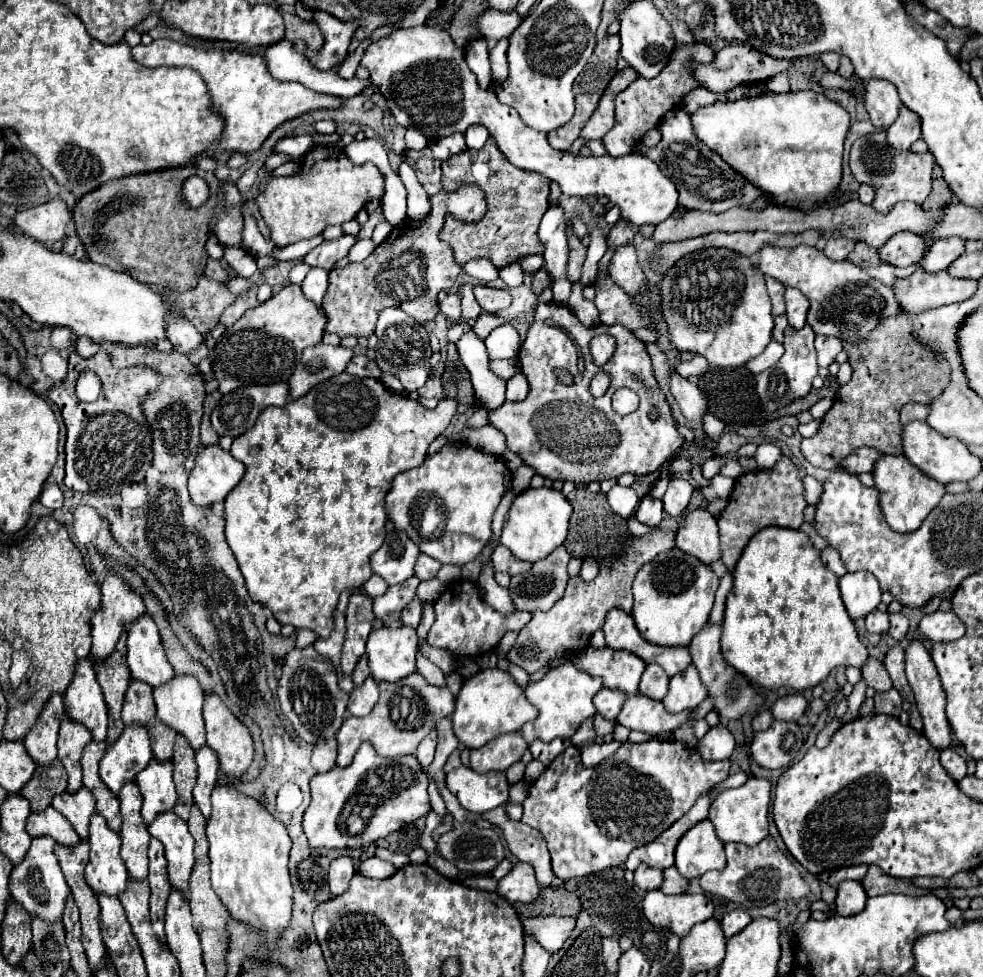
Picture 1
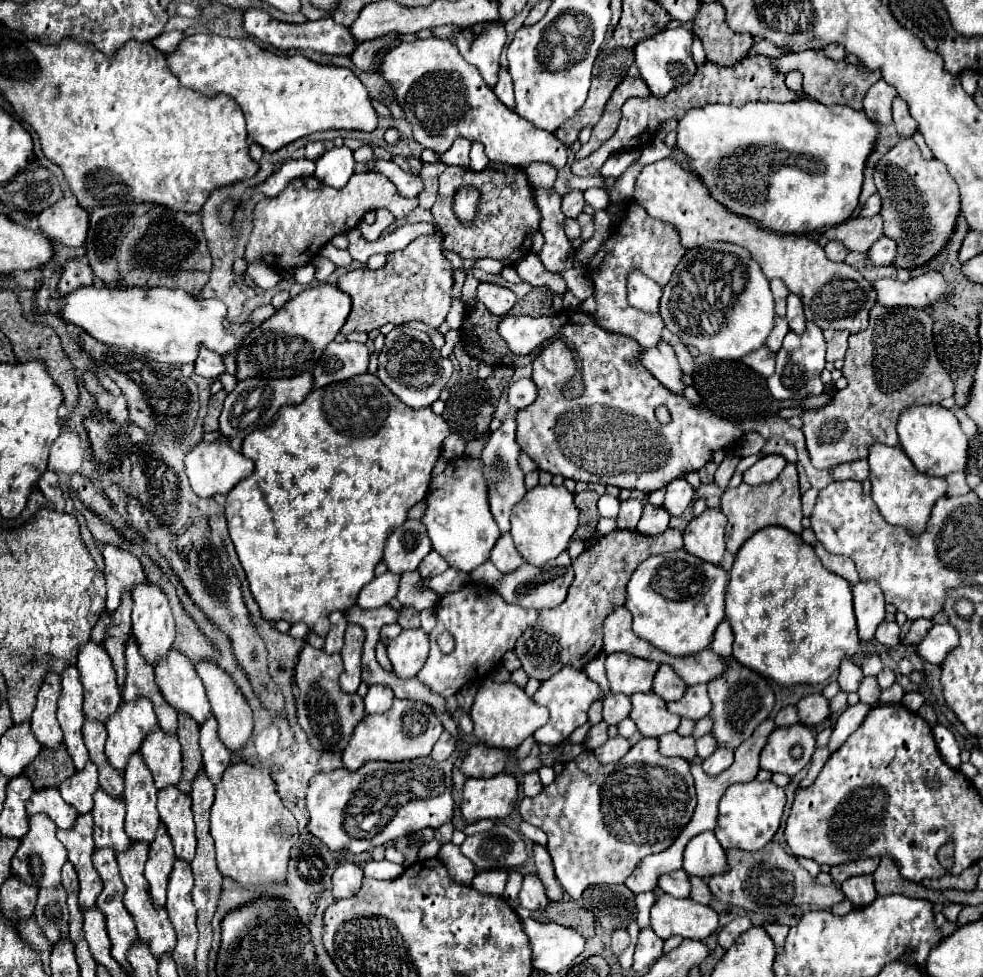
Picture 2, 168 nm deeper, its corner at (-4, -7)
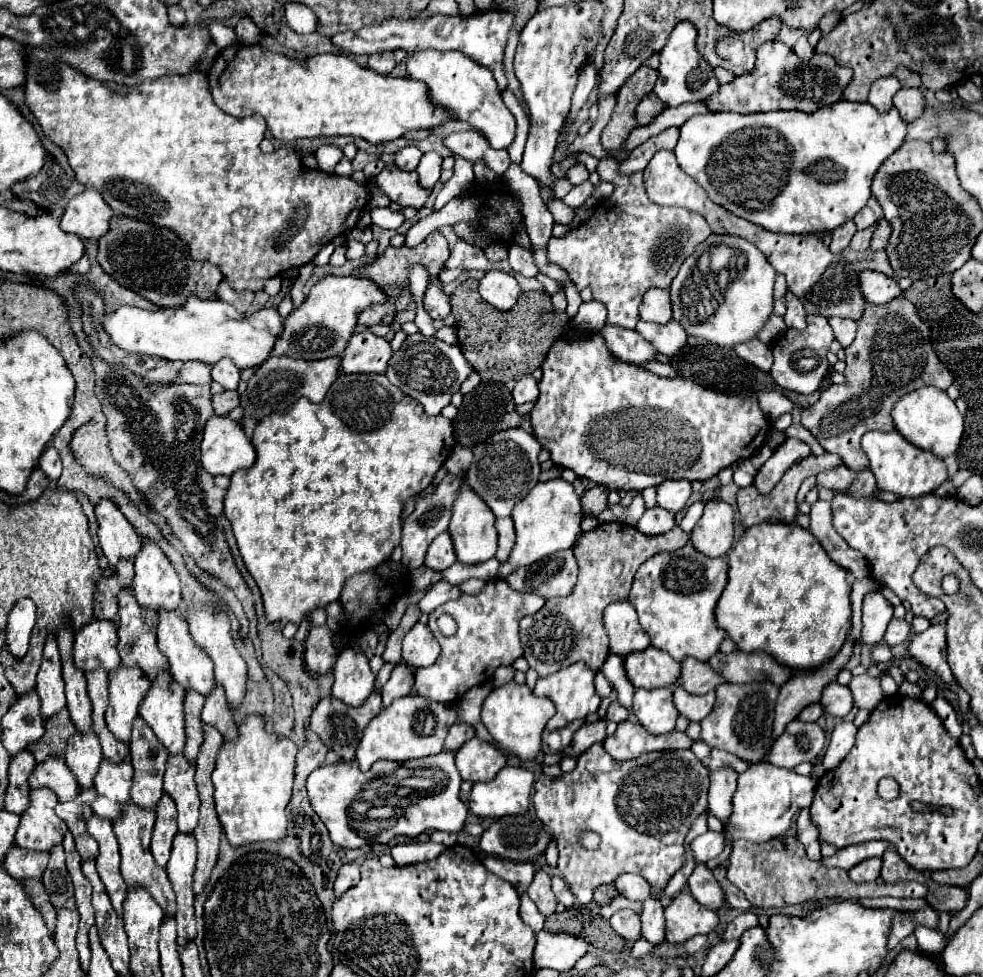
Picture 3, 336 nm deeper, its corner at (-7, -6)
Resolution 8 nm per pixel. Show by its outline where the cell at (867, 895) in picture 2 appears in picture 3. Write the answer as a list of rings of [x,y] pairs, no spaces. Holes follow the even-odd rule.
[[[866,858],[866,862],[850,868],[850,878],[854,882],[876,882],[880,878],[880,868],[882,868],[882,858]]]

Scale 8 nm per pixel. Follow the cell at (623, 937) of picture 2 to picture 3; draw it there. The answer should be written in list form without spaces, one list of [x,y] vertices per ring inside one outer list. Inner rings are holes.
[[[630,908],[618,910],[610,918],[610,924],[628,942],[634,942],[634,940],[640,938],[640,916],[634,910],[630,910]]]

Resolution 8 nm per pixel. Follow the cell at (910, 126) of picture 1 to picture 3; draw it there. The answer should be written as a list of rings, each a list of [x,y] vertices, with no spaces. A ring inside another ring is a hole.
[[[900,88],[894,94],[894,106],[900,110],[902,118],[906,122],[914,122],[916,118],[922,116],[926,108],[926,98],[920,88]]]

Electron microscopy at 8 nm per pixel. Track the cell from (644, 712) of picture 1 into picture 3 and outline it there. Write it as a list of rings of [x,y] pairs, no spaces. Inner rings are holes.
[[[638,688],[634,694],[632,710],[638,722],[650,734],[666,734],[674,730],[678,718],[678,712],[672,704],[672,688],[656,688],[656,690]]]

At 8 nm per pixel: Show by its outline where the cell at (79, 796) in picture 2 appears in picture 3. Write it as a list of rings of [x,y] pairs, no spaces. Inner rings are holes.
[[[92,728],[86,734],[78,734],[78,730],[72,734],[66,748],[66,762],[74,772],[80,788],[94,786],[94,776],[102,762],[102,748]]]

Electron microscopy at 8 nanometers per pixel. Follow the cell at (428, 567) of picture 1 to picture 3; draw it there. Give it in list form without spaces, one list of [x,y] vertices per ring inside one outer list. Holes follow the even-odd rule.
[[[444,530],[438,538],[434,538],[434,542],[430,544],[428,552],[426,552],[426,560],[424,564],[434,568],[436,572],[446,570],[448,566],[452,566],[456,562],[456,554],[454,554],[454,544],[450,538],[450,532]]]

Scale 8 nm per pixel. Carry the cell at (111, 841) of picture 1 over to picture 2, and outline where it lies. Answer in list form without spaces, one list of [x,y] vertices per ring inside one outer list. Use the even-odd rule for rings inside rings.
[[[101,789],[93,795],[93,799],[95,799],[95,805],[93,805],[95,849],[113,849],[115,853],[127,851],[131,843],[123,829],[125,803],[109,797]]]

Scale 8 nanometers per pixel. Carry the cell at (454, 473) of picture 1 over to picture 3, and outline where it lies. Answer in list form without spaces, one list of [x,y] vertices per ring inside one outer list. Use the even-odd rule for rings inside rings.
[[[464,482],[462,492],[458,494],[458,500],[454,502],[452,522],[448,526],[448,530],[452,534],[452,540],[454,540],[456,556],[458,556],[460,562],[478,564],[478,562],[486,562],[486,560],[494,558],[494,554],[496,554],[496,538],[498,538],[496,528],[494,528],[494,520],[496,518],[494,518],[494,514],[490,514],[490,508]]]

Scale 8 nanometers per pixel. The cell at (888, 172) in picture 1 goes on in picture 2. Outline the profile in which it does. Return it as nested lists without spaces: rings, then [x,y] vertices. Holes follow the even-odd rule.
[[[901,139],[895,147],[891,147],[881,157],[881,161],[875,167],[873,177],[875,177],[875,185],[877,185],[877,191],[883,201],[883,207],[879,213],[883,217],[883,233],[887,237],[895,239],[899,245],[897,257],[895,257],[895,267],[913,269],[913,267],[927,263],[931,257],[935,257],[943,249],[943,245],[947,243],[947,239],[951,237],[951,233],[955,229],[955,215],[959,211],[959,189],[957,189],[957,183],[953,181],[951,173],[937,159],[925,161],[913,139]]]

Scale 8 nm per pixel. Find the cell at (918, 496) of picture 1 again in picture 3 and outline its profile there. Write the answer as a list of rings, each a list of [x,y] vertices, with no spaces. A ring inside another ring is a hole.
[[[898,430],[866,432],[862,438],[862,450],[870,458],[870,470],[874,472],[880,490],[896,492],[904,498],[918,498],[930,494],[934,488],[938,488],[942,482],[948,480],[946,464],[934,458],[934,454],[928,454],[928,450],[918,450],[918,446],[906,442]]]

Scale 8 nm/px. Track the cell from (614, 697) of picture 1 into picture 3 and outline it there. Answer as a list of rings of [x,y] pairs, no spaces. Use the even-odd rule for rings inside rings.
[[[612,702],[606,710],[606,720],[612,720],[612,722],[624,722],[628,718],[628,710],[620,704],[620,702]]]

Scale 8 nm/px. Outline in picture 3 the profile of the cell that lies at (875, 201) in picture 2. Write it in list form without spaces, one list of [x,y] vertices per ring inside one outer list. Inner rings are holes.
[[[864,206],[856,216],[854,216],[854,222],[856,222],[856,226],[858,226],[858,230],[864,230],[864,228],[870,228],[870,226],[874,226],[874,222],[876,222],[876,216],[874,216],[874,212],[868,208],[868,206]]]

